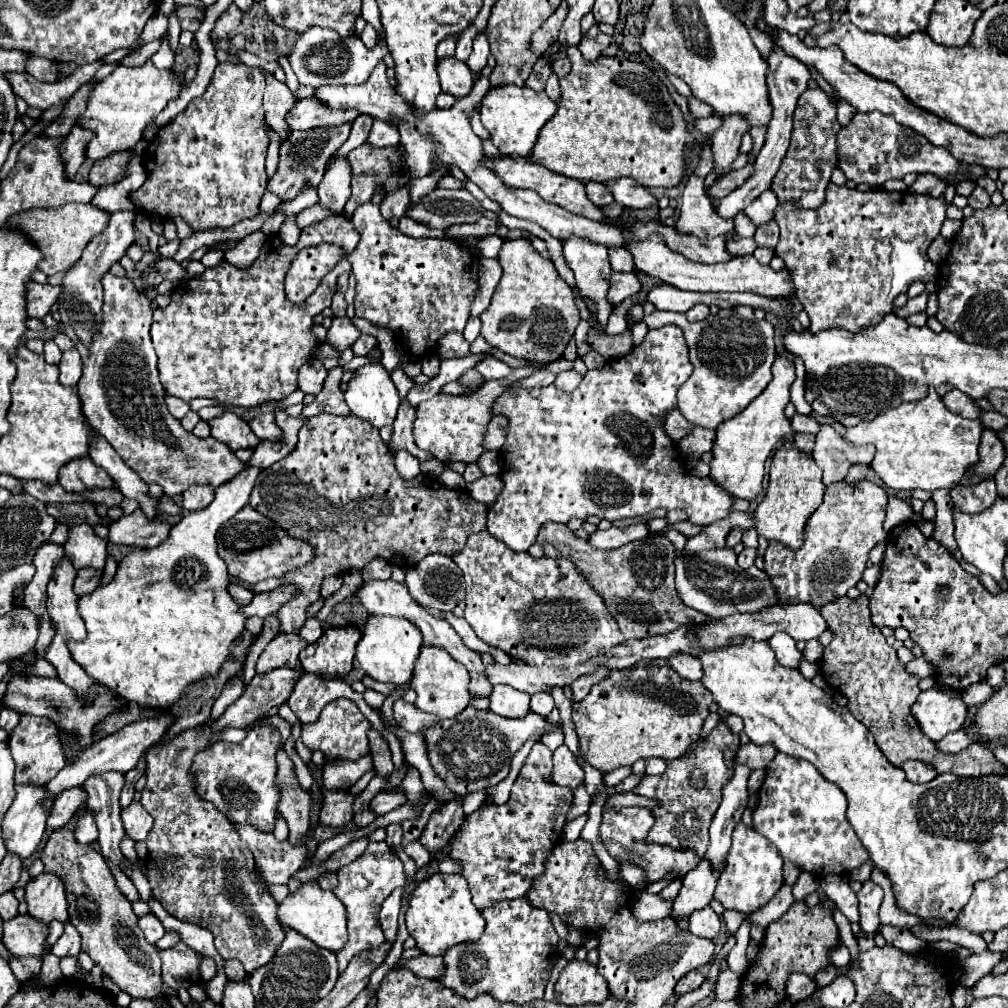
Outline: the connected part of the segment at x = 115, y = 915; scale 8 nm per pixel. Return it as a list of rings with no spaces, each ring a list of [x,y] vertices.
[[[68,822],[50,834],[40,858],[46,872],[56,872],[64,878],[68,912],[72,924],[76,924],[76,930],[82,936],[82,950],[88,952],[88,956],[102,966],[104,974],[108,974],[132,998],[162,996],[158,948],[146,942],[140,926],[136,924],[138,916],[134,914],[132,904],[118,890],[116,880],[100,852],[90,844],[76,844],[76,838],[72,836],[72,822]]]

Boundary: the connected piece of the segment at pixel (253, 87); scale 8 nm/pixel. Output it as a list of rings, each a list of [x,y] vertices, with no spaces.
[[[218,64],[216,70],[214,70],[214,76],[212,76],[212,82],[210,86],[206,88],[206,92],[200,96],[200,98],[194,98],[184,112],[180,112],[170,124],[166,124],[164,128],[160,128],[154,136],[154,140],[146,146],[144,150],[144,166],[146,166],[146,182],[142,184],[140,190],[136,190],[132,194],[132,202],[136,206],[138,212],[146,214],[148,218],[156,218],[156,214],[162,218],[162,220],[174,220],[174,218],[182,218],[184,222],[190,224],[190,228],[194,232],[200,232],[200,230],[210,230],[210,228],[230,228],[234,226],[236,222],[240,220],[246,220],[250,216],[256,216],[260,214],[260,200],[266,192],[266,182],[268,182],[268,176],[266,176],[266,150],[268,150],[268,136],[266,136],[266,130],[264,130],[264,108],[262,108],[262,92],[264,92],[264,76],[260,72],[260,68],[248,68],[244,64]]]

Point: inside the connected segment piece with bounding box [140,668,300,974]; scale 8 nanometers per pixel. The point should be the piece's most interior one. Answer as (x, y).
(199, 869)

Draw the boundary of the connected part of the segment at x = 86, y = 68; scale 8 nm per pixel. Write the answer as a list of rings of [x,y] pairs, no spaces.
[[[102,60],[82,65],[74,70],[74,74],[70,74],[70,76],[66,76],[66,78],[54,82],[54,84],[38,82],[34,76],[16,74],[16,72],[8,74],[6,78],[12,84],[14,94],[24,98],[28,106],[40,108],[40,110],[48,110],[52,106],[64,106],[70,100],[70,96],[80,86],[89,82],[101,66]]]

